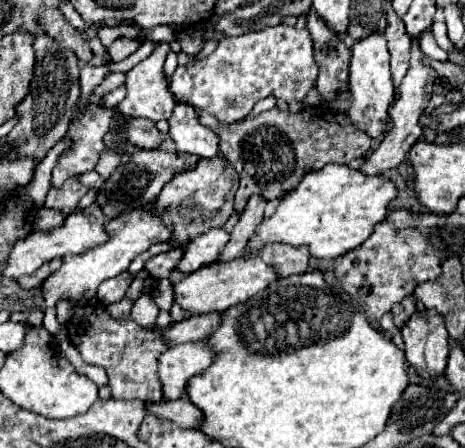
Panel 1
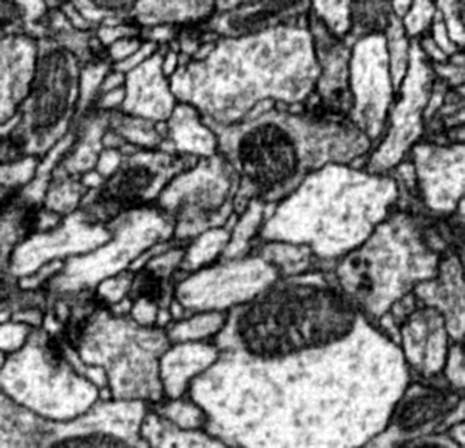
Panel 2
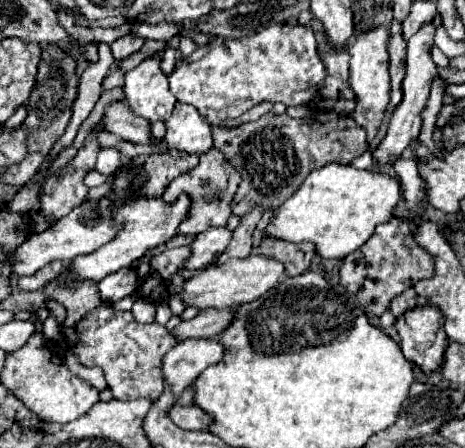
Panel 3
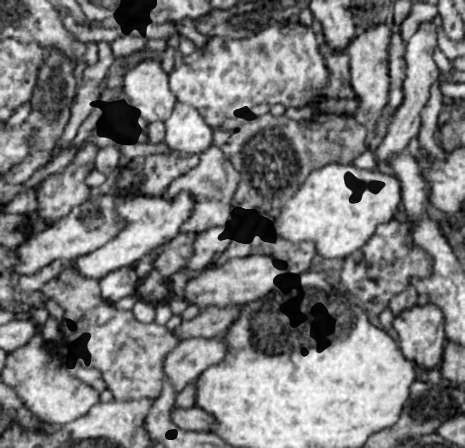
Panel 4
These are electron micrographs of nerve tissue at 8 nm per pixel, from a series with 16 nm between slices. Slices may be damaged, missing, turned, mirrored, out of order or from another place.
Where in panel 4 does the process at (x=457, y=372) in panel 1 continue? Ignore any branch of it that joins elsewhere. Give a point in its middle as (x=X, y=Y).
(x=460, y=366)

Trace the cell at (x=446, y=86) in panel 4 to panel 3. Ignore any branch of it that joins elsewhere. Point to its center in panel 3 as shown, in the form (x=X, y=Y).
(x=462, y=91)

